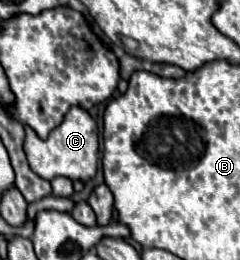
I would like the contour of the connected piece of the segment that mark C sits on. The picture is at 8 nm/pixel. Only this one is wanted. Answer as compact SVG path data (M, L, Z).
M72 106L68 110L68 114L64 116L64 122L54 128L48 136L48 140L42 140L36 136L36 132L32 128L26 126L26 142L24 142L24 150L30 162L30 168L44 180L54 180L58 176L64 176L68 180L80 180L80 182L88 182L96 176L98 170L98 128L94 118L78 108Z

